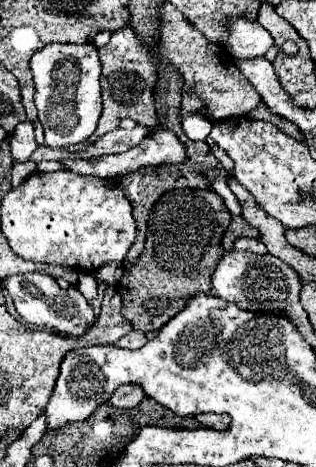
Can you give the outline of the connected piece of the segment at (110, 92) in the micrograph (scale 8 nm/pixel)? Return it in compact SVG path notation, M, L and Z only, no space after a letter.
M124 26L116 34L112 34L110 42L98 48L100 64L102 64L102 98L104 110L94 130L92 138L86 144L92 144L96 138L104 136L110 130L120 126L120 120L130 118L140 126L152 126L156 122L156 108L152 106L152 86L156 84L156 70L152 70L152 62L148 62L148 54L144 54L144 46L136 42L136 34L132 34L132 26Z

